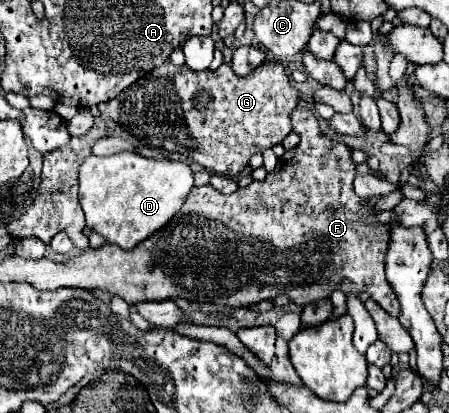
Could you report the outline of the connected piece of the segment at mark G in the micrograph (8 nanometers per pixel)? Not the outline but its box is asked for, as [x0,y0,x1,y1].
[99,61,299,175]

